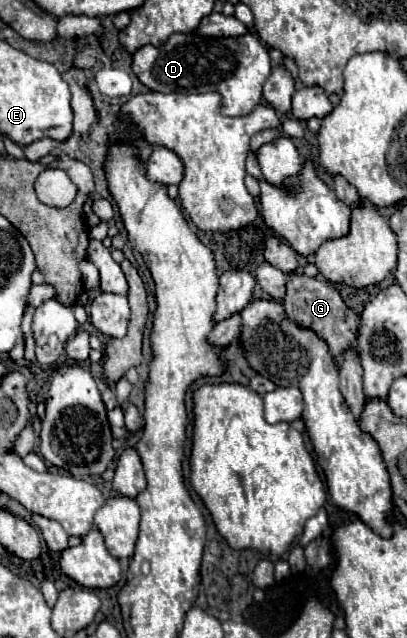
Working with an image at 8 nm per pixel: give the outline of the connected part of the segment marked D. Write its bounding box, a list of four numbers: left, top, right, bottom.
[133,32,271,116]

